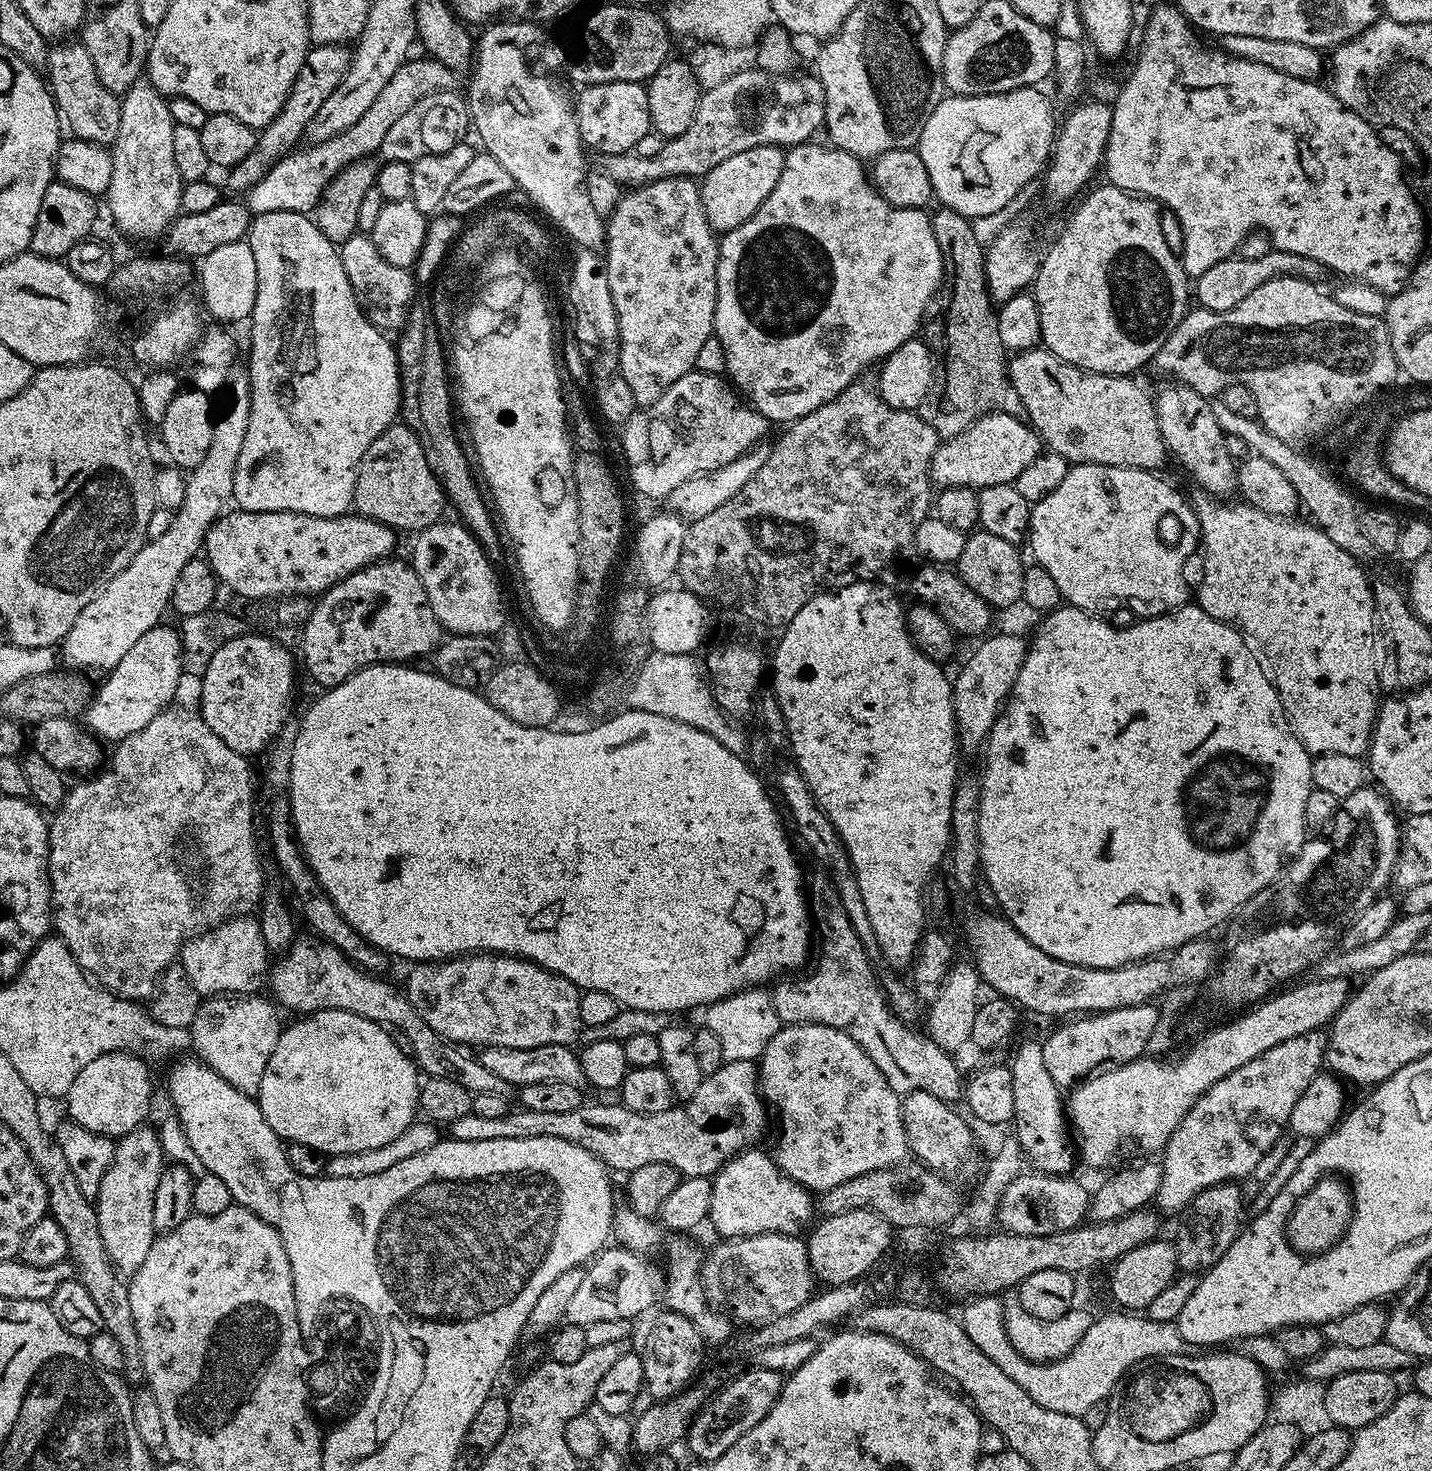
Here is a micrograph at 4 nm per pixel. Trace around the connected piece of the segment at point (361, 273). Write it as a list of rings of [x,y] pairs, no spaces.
[[[368,234],[352,236],[345,244],[339,245],[339,250],[346,278],[350,278],[356,301],[360,303],[361,310],[368,315],[369,322],[381,330],[400,330],[414,301],[413,273],[406,268],[390,266],[390,262],[386,262],[386,258],[378,254],[371,235]]]

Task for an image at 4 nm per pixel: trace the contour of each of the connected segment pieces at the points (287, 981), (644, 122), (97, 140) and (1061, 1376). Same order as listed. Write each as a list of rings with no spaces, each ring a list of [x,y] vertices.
[[[319,938],[311,939],[293,940],[288,951],[277,959],[280,961],[277,964],[275,961],[271,965],[270,988],[272,984],[273,992],[271,995],[281,1009],[289,1008],[290,1011],[296,1012],[292,1014],[307,1014],[322,1010],[346,1010],[350,1014],[358,1014],[386,1029],[395,1030],[403,1037],[406,1044],[408,1039],[407,1047],[414,1057],[414,1063],[425,1077],[447,1078],[459,1082],[473,1094],[478,1092],[502,1094],[502,1098],[510,1102],[517,1099],[518,1090],[513,1084],[486,1070],[478,1058],[473,1055],[467,1056],[464,1053],[467,1051],[461,1045],[453,1044],[434,1030],[430,1030],[422,1014],[414,1010],[414,1006],[401,989],[399,992],[388,981],[380,980],[384,978],[359,968],[354,962],[350,962],[350,958],[346,958],[346,954],[342,954],[342,950],[338,950],[332,944],[325,944]]]
[[[606,82],[589,84],[575,97],[580,139],[585,149],[593,148],[601,157],[631,152],[652,131],[648,90],[643,83]]]
[[[56,42],[49,47],[48,62],[46,65],[46,80],[50,85],[53,100],[56,101],[56,108],[59,110],[63,123],[66,125],[73,137],[78,140],[86,140],[95,144],[112,146],[118,138],[121,97],[117,93],[106,90],[102,82],[98,82],[98,74],[94,70],[94,62],[90,54],[86,54],[86,46],[83,42],[76,44],[64,44],[68,42]]]
[[[999,1295],[978,1296],[969,1299],[965,1304],[968,1305],[965,1306],[964,1313],[959,1313],[958,1319],[966,1330],[970,1342],[974,1342],[974,1346],[978,1346],[978,1350],[982,1350],[982,1354],[986,1354],[986,1358],[996,1363],[1011,1380],[1018,1382],[1018,1386],[1022,1386],[1022,1390],[1026,1390],[1026,1394],[1030,1394],[1030,1398],[1034,1398],[1038,1406],[1046,1406],[1046,1410],[1058,1410],[1058,1414],[1070,1414],[1083,1418],[1086,1410],[1090,1410],[1090,1406],[1105,1402],[1111,1397],[1120,1379],[1136,1364],[1141,1364],[1143,1360],[1153,1360],[1156,1356],[1183,1356],[1186,1352],[1184,1339],[1175,1323],[1154,1322],[1146,1314],[1115,1310],[1116,1312],[1102,1317],[1101,1320],[1100,1317],[1093,1319],[1092,1325],[1083,1335],[1082,1340],[1065,1357],[1048,1363],[1030,1361],[1014,1348],[1007,1336],[1004,1325],[1004,1300]]]

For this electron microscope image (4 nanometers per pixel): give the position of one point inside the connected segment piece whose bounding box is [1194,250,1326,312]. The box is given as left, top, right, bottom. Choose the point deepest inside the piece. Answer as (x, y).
(1228, 282)

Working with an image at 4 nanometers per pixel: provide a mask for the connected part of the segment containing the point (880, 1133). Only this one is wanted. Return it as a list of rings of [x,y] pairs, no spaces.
[[[790,1024],[782,1026],[774,1038],[766,1046],[758,1061],[758,1087],[760,1095],[780,1115],[780,1133],[776,1136],[776,1149],[771,1149],[770,1155],[777,1167],[781,1169],[794,1182],[798,1182],[803,1188],[813,1194],[819,1194],[838,1186],[842,1182],[850,1182],[850,1178],[858,1178],[862,1174],[870,1174],[874,1170],[883,1168],[895,1168],[896,1165],[905,1163],[909,1159],[910,1151],[907,1144],[906,1130],[904,1129],[903,1110],[901,1097],[886,1082],[882,1070],[874,1066],[870,1060],[870,1054],[850,1038],[850,1034],[842,1034],[842,1030],[834,1030],[830,1026],[818,1026],[817,1024]]]

